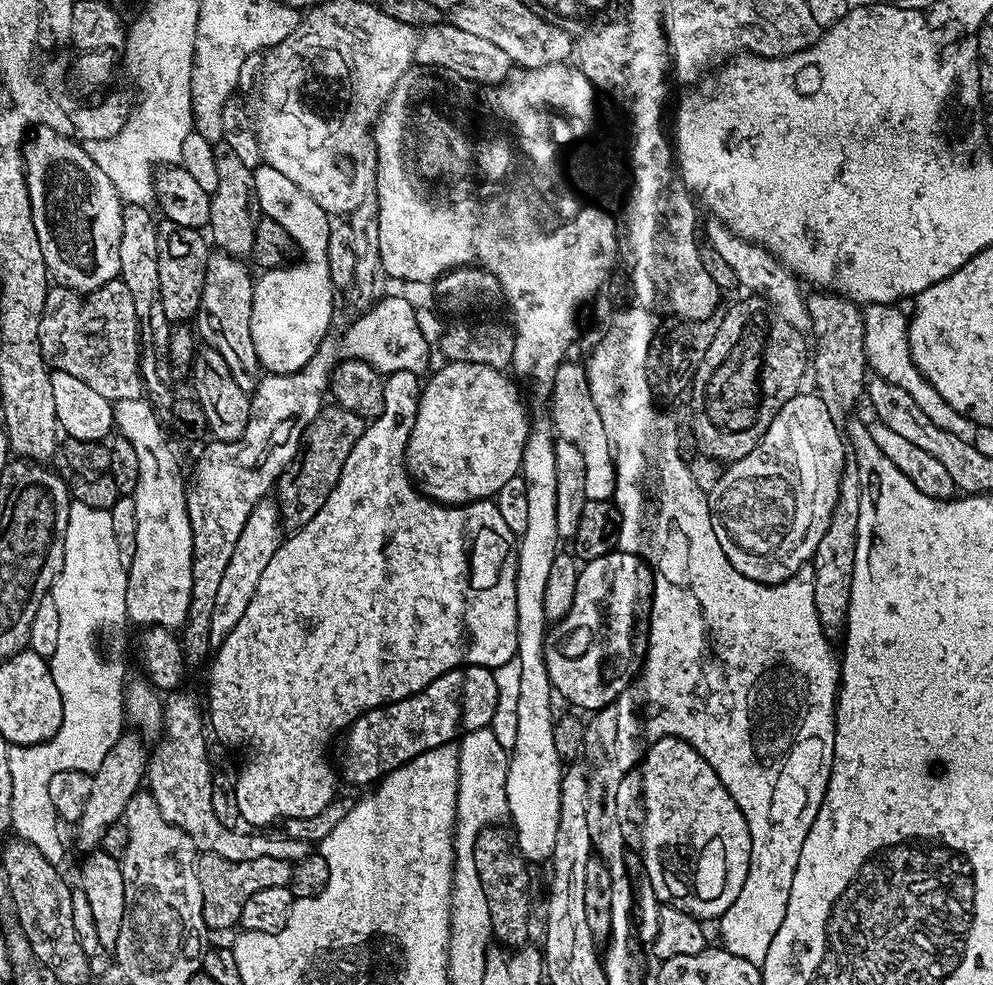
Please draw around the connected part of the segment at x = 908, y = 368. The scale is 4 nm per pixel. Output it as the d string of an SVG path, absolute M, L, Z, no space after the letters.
M896 304L863 305L864 359L867 367L875 375L882 376L891 384L902 386L907 392L913 394L924 392L923 399L925 401L932 400L930 411L934 419L941 422L952 422L948 420L953 420L956 422L956 424L954 423L954 431L958 434L958 438L972 440L976 435L977 425L973 424L971 420L967 420L966 417L960 416L958 410L954 410L954 406L950 406L950 402L946 402L946 398L942 398L942 394L938 394L938 390L934 390L934 386L922 375L918 366L912 361L910 342L908 341L909 317L905 313L903 316L898 309Z

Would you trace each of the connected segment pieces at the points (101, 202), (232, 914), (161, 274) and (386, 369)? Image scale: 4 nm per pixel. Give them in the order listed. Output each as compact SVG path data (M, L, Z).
M44 126L35 133L36 140L27 141L24 149L24 177L32 214L39 220L36 226L38 246L42 246L42 258L48 267L49 277L61 288L73 288L75 292L87 294L120 275L118 242L122 242L124 204L110 178L106 178L106 174L98 170L98 162L90 158L87 147L83 143L75 144L64 135L68 134Z
M204 854L197 859L198 882L202 886L202 914L204 915L205 929L232 928L240 920L248 899L259 897L260 891L270 886L289 887L293 865L282 858L254 858L250 862L230 862L221 856Z
M161 219L156 224L156 233L158 234L158 286L160 287L158 304L162 309L163 319L188 322L191 316L193 319L200 311L200 295L210 255L209 241L203 231L178 226L166 219Z
M385 294L371 308L361 311L357 315L360 317L353 322L344 336L344 348L342 344L343 355L354 360L366 360L382 374L413 372L415 376L423 377L429 371L428 346L415 318L415 312L414 304L411 304L406 297Z

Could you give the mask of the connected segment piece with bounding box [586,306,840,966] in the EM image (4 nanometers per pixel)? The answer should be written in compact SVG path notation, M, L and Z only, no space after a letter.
M631 306L615 313L612 324L603 329L603 336L595 341L596 349L592 357L586 360L590 394L594 398L594 406L598 406L598 414L602 414L602 426L606 426L606 438L612 451L612 461L616 471L616 494L614 503L620 515L620 535L618 548L621 552L629 552L640 557L650 569L650 604L652 617L646 620L647 645L644 649L643 663L638 675L619 697L614 707L618 714L618 754L620 767L627 770L635 768L644 759L648 745L653 740L661 740L673 736L684 740L718 774L722 786L734 798L738 810L748 823L748 833L752 839L750 846L750 866L746 874L746 882L742 882L742 890L738 890L738 898L718 918L722 946L730 954L738 958L746 958L746 962L760 966L766 958L766 950L770 950L770 942L774 942L774 934L778 934L778 926L782 926L782 918L786 918L786 906L790 902L790 886L794 886L794 870L798 870L798 854L802 854L802 842L806 842L806 834L810 834L810 826L814 826L814 818L818 818L818 810L822 806L822 798L826 794L826 786L832 773L834 758L834 734L836 733L836 701L840 683L840 664L838 652L832 649L829 633L824 631L818 618L818 610L814 606L814 582L811 567L805 566L795 572L789 580L780 584L759 584L734 570L730 566L730 558L718 546L718 537L714 534L714 526L710 522L710 506L707 491L692 477L686 461L680 457L680 440L676 437L676 428L668 416L663 416L656 409L657 401L646 370L646 358L650 350L652 336L656 332L657 317L646 308Z

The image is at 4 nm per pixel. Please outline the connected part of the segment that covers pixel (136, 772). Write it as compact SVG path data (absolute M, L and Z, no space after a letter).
M125 731L110 750L110 754L102 758L102 766L98 766L98 770L92 773L94 787L90 790L90 799L86 801L86 810L82 810L82 818L74 828L77 838L85 844L85 849L92 850L99 845L96 843L107 834L108 827L123 817L130 798L141 791L150 759L143 742L145 743L135 731Z

